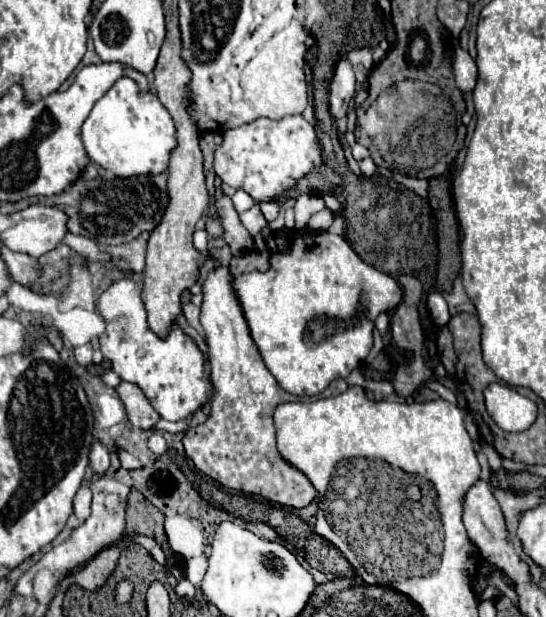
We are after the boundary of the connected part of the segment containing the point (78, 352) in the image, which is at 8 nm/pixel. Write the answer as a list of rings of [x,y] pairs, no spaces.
[[[84,344],[84,346],[74,348],[74,356],[76,356],[76,362],[80,366],[88,366],[92,362],[92,346],[90,344]]]

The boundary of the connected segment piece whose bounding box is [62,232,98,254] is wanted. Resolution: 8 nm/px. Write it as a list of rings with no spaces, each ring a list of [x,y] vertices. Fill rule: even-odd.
[[[68,232],[62,242],[68,244],[68,246],[70,246],[72,250],[76,250],[78,254],[90,254],[90,250],[98,250],[98,246],[96,246],[92,240],[88,240],[86,236],[72,234],[72,232]]]

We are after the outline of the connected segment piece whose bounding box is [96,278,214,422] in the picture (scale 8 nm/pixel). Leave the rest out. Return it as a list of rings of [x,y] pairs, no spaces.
[[[128,278],[114,282],[108,290],[102,292],[96,308],[102,318],[108,321],[108,327],[100,337],[100,350],[122,380],[140,386],[162,418],[176,422],[202,408],[214,394],[214,386],[204,370],[204,354],[178,322],[168,328],[166,338],[154,334],[148,328],[146,308],[140,296],[142,286]]]

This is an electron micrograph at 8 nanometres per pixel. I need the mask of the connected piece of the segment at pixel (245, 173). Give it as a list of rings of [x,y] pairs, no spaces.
[[[284,116],[282,120],[256,118],[244,126],[224,132],[222,144],[214,152],[216,176],[232,186],[248,192],[256,202],[270,202],[286,196],[300,178],[322,164],[322,148],[314,126],[304,116]]]

